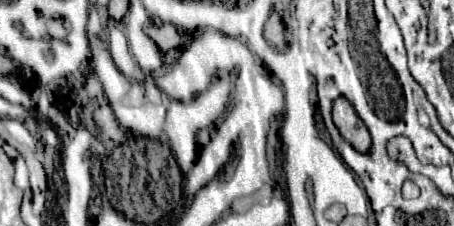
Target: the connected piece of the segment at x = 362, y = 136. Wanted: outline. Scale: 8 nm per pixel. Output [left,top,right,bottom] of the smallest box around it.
[332,98,372,154]

